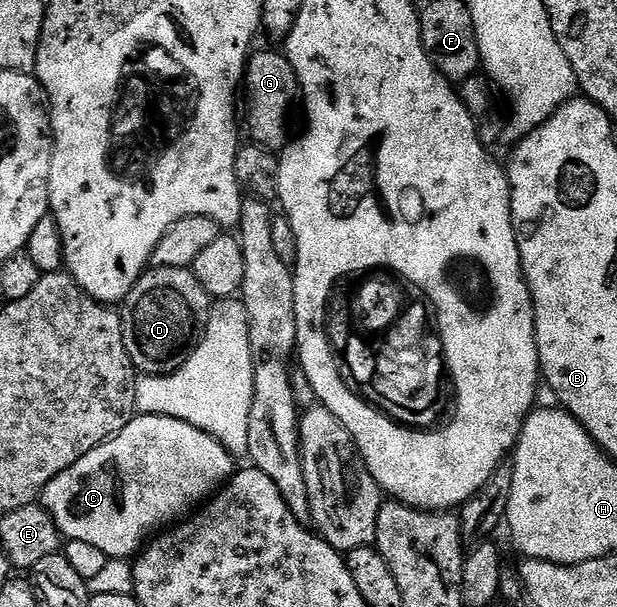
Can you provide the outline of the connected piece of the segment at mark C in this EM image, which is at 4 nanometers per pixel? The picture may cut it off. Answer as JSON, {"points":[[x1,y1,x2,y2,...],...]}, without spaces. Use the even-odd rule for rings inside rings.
{"points":[[137,415,134,416,132,421,127,423,127,427,123,427,123,431,119,431,114,437,110,437,109,440,103,442,99,447,87,451,87,455,83,455,83,459,79,459,79,463,67,467,67,471,59,471,59,475,55,475,55,479,51,479,51,483,45,485,39,501,43,508,49,512,51,519,55,519,55,523,61,528,62,538,70,541,79,540,80,542,91,543,92,546,99,547,108,559,129,559,150,540,151,535,156,534,158,530,168,526,170,523,180,522,186,514,196,510,202,502,212,498,213,494,233,476,234,472,235,458,233,454,228,453,212,435,203,432,199,427,195,427,191,423,180,421,174,417]]}

